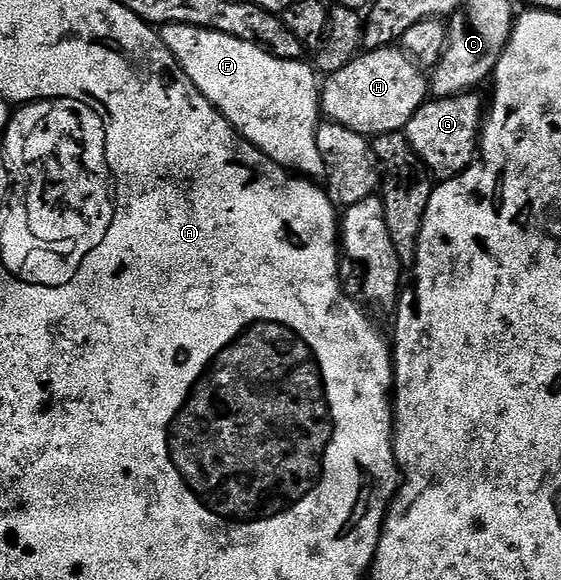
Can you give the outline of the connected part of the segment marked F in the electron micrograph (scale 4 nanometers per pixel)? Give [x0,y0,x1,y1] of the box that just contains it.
[159,25,324,180]

